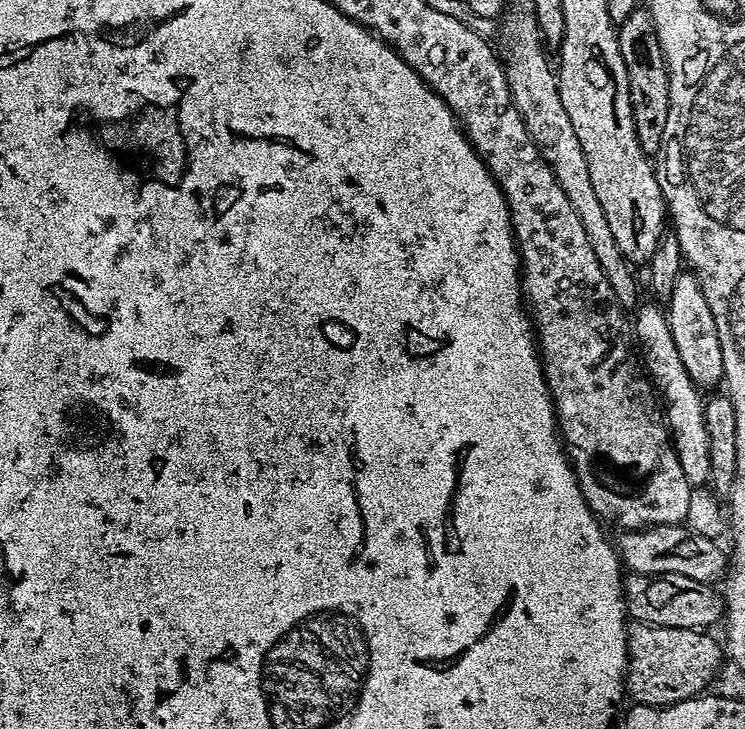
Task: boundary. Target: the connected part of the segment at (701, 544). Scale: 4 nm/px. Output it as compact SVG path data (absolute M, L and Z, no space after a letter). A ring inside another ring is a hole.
M657 524L654 528L624 530L619 535L618 555L620 563L629 573L637 576L682 574L686 578L694 578L694 582L710 585L715 585L725 575L725 549L723 552L715 539L694 533L687 526ZM716 579L718 580L716 581Z

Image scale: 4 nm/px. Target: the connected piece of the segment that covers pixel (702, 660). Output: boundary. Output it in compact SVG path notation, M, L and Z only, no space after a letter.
M633 623L628 630L628 667L624 686L629 697L638 704L649 704L663 708L666 704L677 704L691 696L701 695L713 683L722 668L722 644L707 631L694 628L667 628L653 624Z

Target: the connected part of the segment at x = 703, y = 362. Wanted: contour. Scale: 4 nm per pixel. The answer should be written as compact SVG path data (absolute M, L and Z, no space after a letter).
M681 270L674 282L673 293L666 300L666 315L670 326L670 335L674 337L674 346L678 346L678 358L682 358L682 366L690 374L690 378L700 390L718 385L724 378L724 363L722 362L722 346L718 338L718 326L714 322L714 314L710 314L710 305L706 303L706 294L702 294L702 286L698 278L690 270Z

